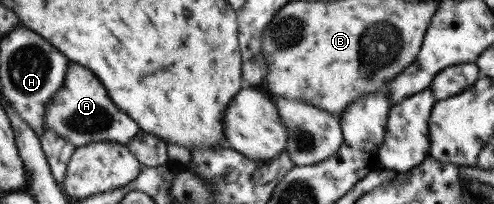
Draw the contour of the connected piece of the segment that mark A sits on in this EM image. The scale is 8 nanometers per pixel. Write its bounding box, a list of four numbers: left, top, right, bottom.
[44,62,140,147]

